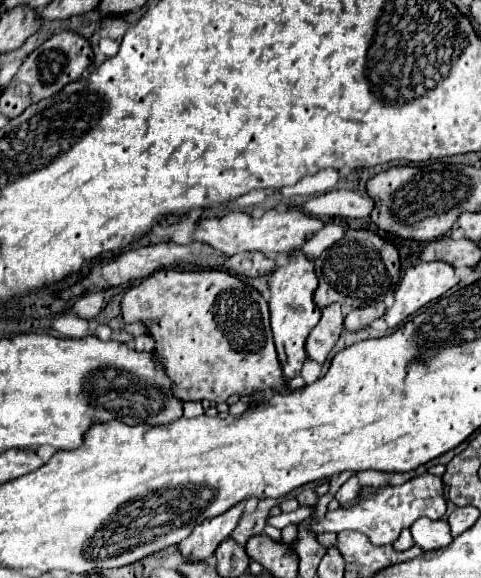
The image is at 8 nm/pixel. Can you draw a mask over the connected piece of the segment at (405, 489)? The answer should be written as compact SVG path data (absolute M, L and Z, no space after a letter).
M422 474L416 476L402 486L382 486L382 488L370 488L366 486L360 492L362 502L350 510L334 510L326 512L324 518L316 520L310 518L308 530L314 534L322 532L342 532L342 530L358 530L366 534L372 544L382 546L382 544L392 544L404 528L410 528L418 518L426 516L430 520L440 520L446 512L446 498L444 498L444 482L440 476L432 474Z

